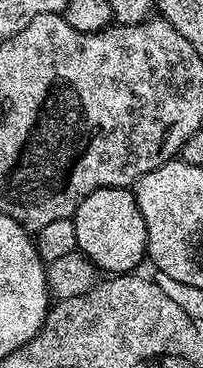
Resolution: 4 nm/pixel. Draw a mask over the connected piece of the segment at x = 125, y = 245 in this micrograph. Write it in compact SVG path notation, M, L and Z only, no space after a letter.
M122 186L101 188L85 196L75 209L73 221L77 228L77 249L94 264L96 271L111 276L129 274L138 271L148 257L145 220L130 189Z

